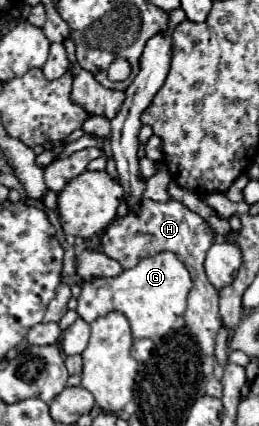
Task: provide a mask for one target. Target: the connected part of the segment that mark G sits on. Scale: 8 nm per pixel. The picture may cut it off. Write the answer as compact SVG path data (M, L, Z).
M156 253L144 257L136 267L122 271L118 277L96 277L82 285L77 300L77 313L86 323L104 317L112 311L120 311L132 329L134 339L160 339L174 327L174 317L180 317L186 307L186 297L192 287L190 273L172 253Z

